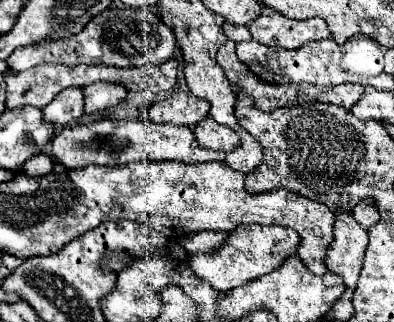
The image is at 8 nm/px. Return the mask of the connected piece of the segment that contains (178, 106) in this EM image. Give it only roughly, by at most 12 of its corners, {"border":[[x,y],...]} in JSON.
{"border":[[190,92],[156,102],[148,120],[196,126],[210,112]]}

